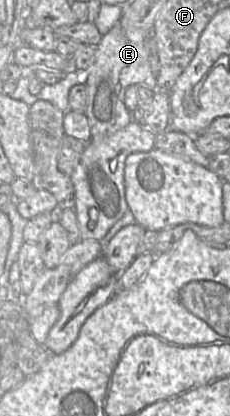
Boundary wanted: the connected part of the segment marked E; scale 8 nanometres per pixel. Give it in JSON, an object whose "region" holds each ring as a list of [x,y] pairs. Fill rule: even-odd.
{"region":[[[89,22],[76,23],[71,26],[62,26],[52,30],[54,34],[69,38],[87,46],[95,47],[94,62],[85,70],[86,109],[92,137],[108,137],[125,128],[133,121],[130,112],[124,103],[126,89],[131,85],[145,86],[154,93],[159,93],[159,87],[149,62],[149,37],[144,38],[141,30],[125,30],[121,23],[117,23],[108,33],[101,35],[94,24]]]}

